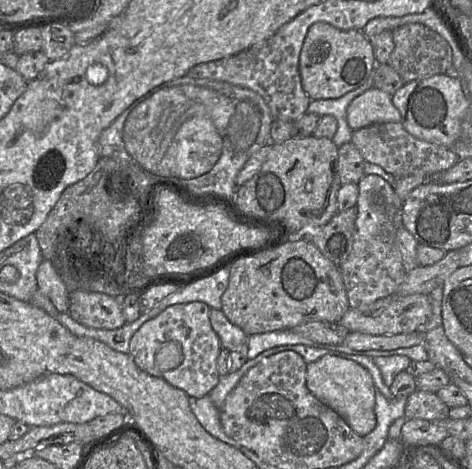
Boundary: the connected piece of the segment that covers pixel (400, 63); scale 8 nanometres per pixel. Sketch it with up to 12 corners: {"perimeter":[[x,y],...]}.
{"perimeter":[[432,29],[392,30],[387,64],[404,83],[453,74],[452,49]]}

